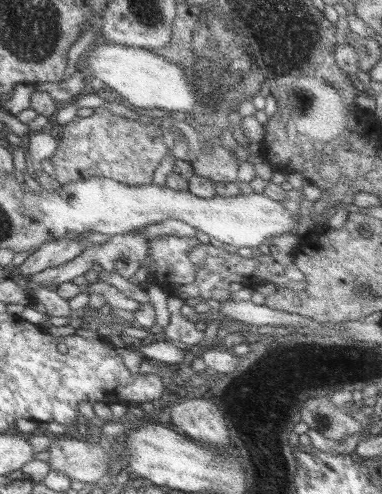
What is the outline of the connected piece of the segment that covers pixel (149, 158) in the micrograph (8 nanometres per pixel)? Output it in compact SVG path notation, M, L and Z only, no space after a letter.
M101 106L90 117L76 116L64 126L56 151L48 159L42 160L37 169L56 179L62 186L92 177L112 179L132 187L144 186L153 183L155 170L169 155L162 140L160 127L113 115Z

